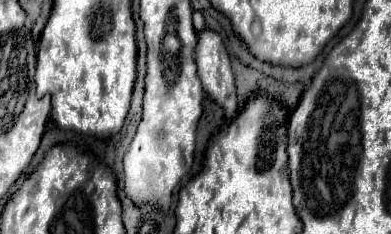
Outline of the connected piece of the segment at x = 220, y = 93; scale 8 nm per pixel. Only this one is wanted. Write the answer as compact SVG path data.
M204 28L198 32L194 62L206 94L224 108L228 118L232 118L238 110L234 74L230 70L230 58L222 44L222 38L214 30Z

